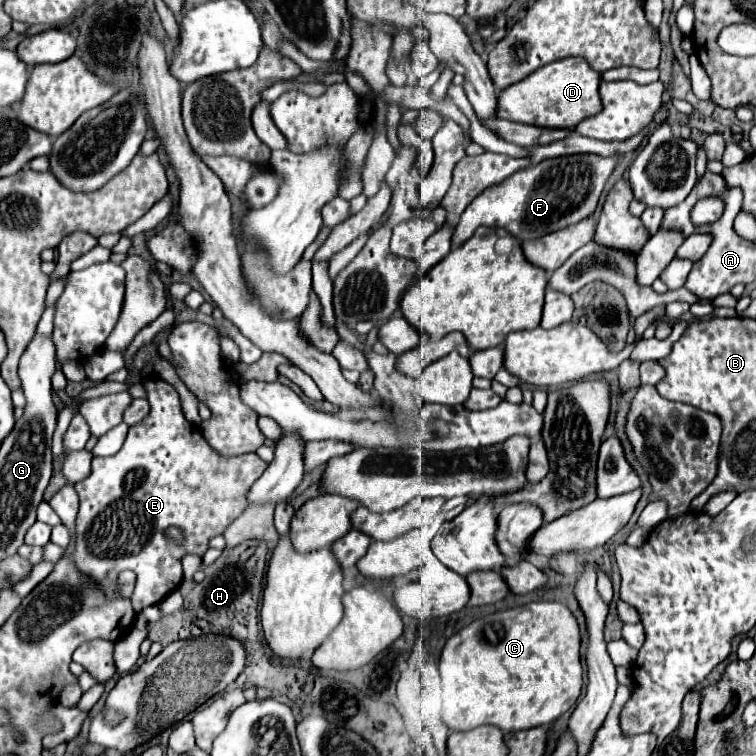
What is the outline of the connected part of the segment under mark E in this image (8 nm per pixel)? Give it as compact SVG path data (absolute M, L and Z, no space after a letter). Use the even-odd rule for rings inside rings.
M145 379L147 401L151 411L147 419L139 421L135 427L129 427L125 445L117 455L111 457L93 457L91 475L75 483L79 495L79 515L77 515L77 547L75 547L75 565L79 571L103 583L103 587L113 589L119 569L131 569L137 575L132 605L135 611L141 611L147 605L161 603L169 593L173 593L183 581L181 557L185 553L203 555L211 537L221 535L225 527L235 521L245 509L245 495L249 487L263 475L267 463L263 463L257 453L239 455L233 459L219 457L201 433L195 433L195 427L183 417L179 405L179 393L175 387L163 379ZM171 525L177 525L185 533L185 541L177 547L171 541L163 541L163 531Z

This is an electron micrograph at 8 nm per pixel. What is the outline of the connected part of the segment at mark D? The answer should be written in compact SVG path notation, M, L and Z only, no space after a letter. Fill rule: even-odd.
M571 57L549 63L539 71L533 71L527 79L507 87L499 93L497 117L539 127L567 127L573 129L579 121L599 113L603 109L599 99L601 73L591 71L585 59Z

